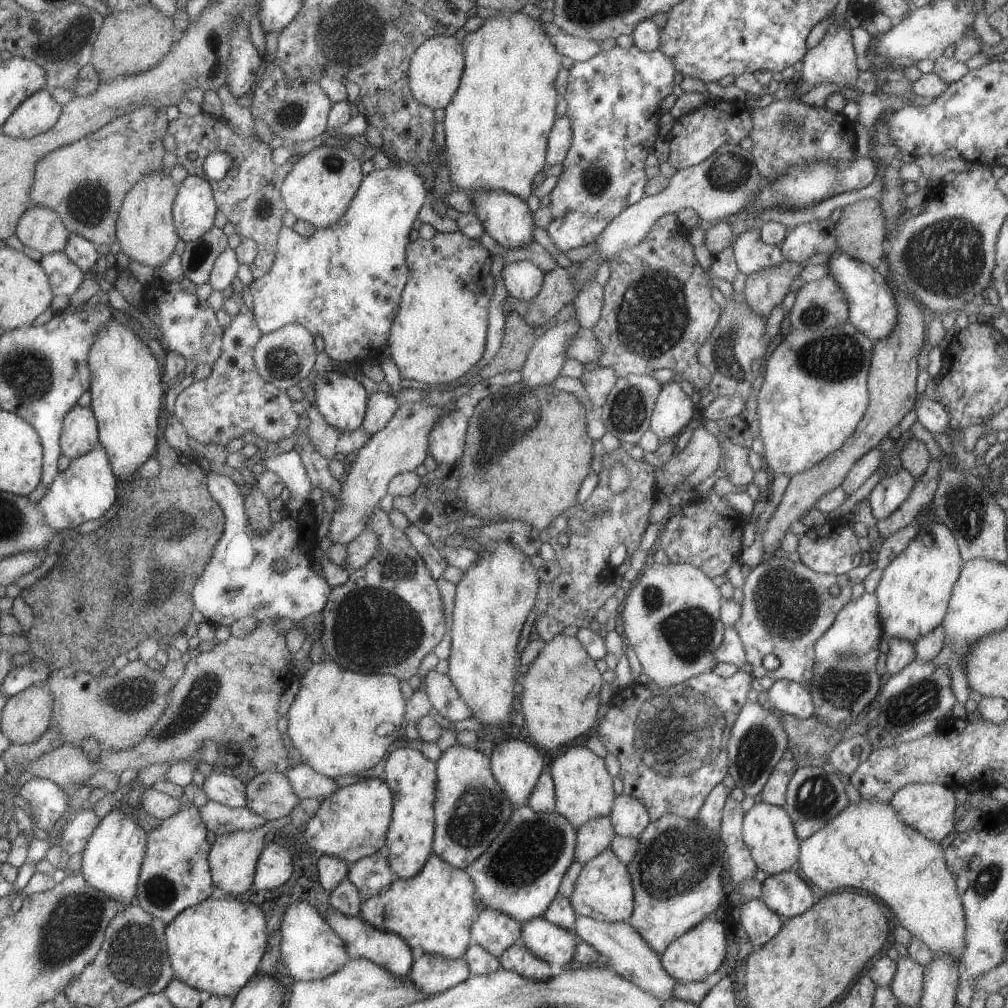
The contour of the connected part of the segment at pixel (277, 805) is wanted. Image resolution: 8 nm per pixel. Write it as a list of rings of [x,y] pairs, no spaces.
[[[257,773],[245,785],[246,807],[266,820],[291,814],[300,802],[285,773]]]

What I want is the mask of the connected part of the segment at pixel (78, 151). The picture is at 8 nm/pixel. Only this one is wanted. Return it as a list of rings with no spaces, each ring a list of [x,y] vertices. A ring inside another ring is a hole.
[[[144,105],[105,124],[78,142],[50,151],[35,166],[34,184],[31,188],[32,205],[55,210],[71,233],[83,236],[98,246],[111,245],[117,239],[117,218],[125,194],[143,176],[163,168],[162,157],[166,152],[163,136],[168,132],[168,125],[166,108]]]

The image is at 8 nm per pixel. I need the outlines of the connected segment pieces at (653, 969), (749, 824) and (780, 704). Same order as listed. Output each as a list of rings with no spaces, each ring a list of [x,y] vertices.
[[[578,915],[573,931],[579,939],[590,943],[602,956],[606,956],[608,966],[620,976],[634,981],[636,986],[654,994],[660,1000],[674,997],[673,988],[677,980],[664,970],[660,955],[628,921],[607,923]]]
[[[764,801],[756,803],[745,812],[743,839],[745,845],[751,850],[752,858],[758,869],[771,875],[777,875],[789,871],[798,862],[801,841],[797,837],[793,823],[784,807]]]
[[[786,679],[775,680],[768,691],[767,705],[783,714],[807,719],[815,714],[815,704],[808,688]]]

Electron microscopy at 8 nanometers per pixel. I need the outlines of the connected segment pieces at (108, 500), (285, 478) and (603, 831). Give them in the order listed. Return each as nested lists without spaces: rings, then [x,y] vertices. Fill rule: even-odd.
[[[100,444],[84,456],[72,459],[69,466],[58,473],[39,502],[45,521],[57,531],[74,529],[83,522],[103,516],[115,503],[119,478],[113,473],[107,452]]]
[[[296,450],[287,453],[280,453],[277,457],[257,459],[257,468],[272,471],[281,476],[282,482],[290,492],[290,498],[283,506],[282,520],[274,521],[267,533],[259,533],[249,523],[249,518],[245,509],[245,496],[237,482],[230,477],[218,475],[214,471],[204,473],[207,480],[207,487],[212,498],[222,507],[226,523],[222,536],[215,544],[212,556],[205,566],[203,573],[197,578],[193,585],[192,598],[194,608],[202,612],[206,621],[210,621],[215,626],[230,625],[244,616],[257,618],[260,621],[270,621],[271,619],[290,618],[294,622],[305,619],[307,616],[321,613],[328,602],[331,591],[325,578],[318,576],[312,570],[314,560],[314,549],[319,542],[316,540],[317,516],[315,507],[309,500],[314,486],[308,478],[301,456]],[[280,558],[285,558],[289,564],[286,572],[278,573],[272,569],[272,563]]]
[[[608,815],[590,819],[577,828],[575,860],[584,864],[611,846],[615,830]]]

